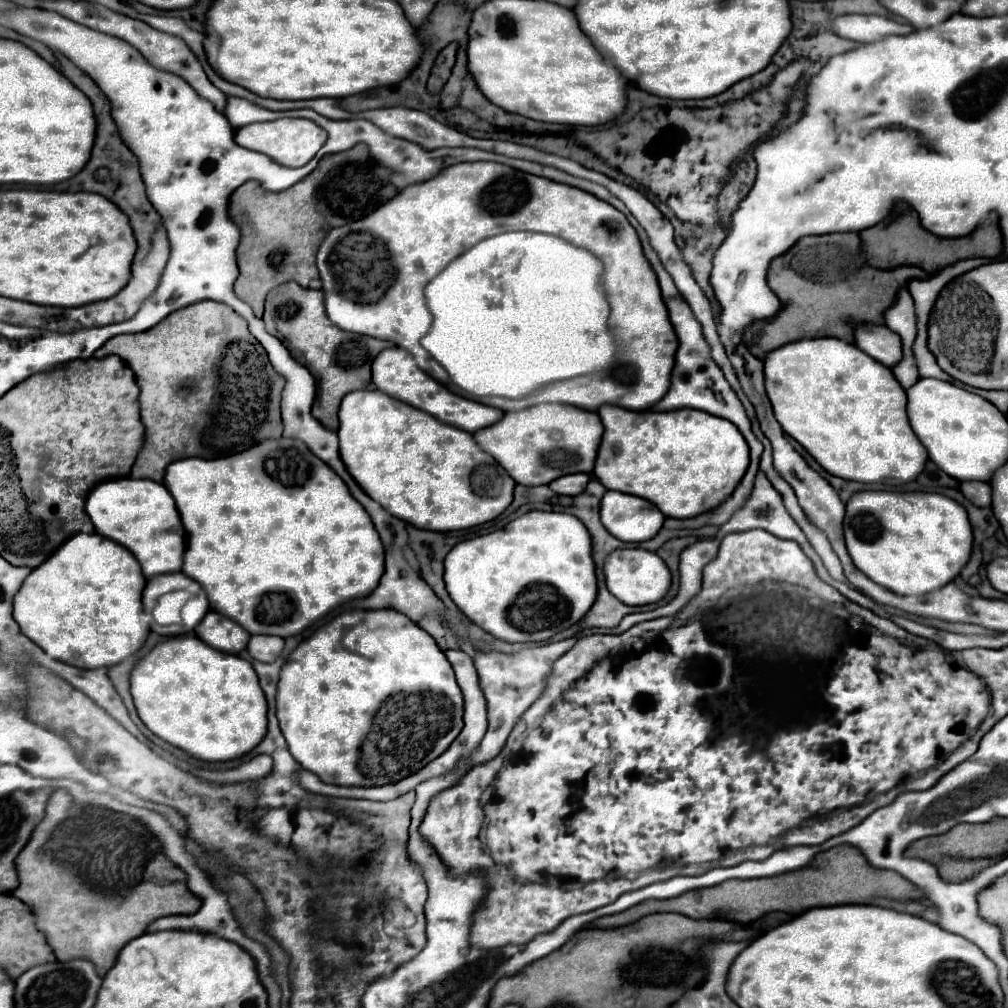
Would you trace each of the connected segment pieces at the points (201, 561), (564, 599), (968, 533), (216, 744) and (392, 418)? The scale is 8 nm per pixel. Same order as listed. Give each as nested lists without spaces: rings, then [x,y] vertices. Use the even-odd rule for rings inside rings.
[[[266,440],[244,452],[214,460],[176,460],[166,470],[164,486],[176,500],[188,536],[182,572],[206,590],[212,610],[234,618],[250,634],[274,634],[280,638],[300,634],[338,604],[370,594],[378,586],[384,570],[384,546],[368,512],[352,498],[344,480],[300,440]],[[280,448],[296,448],[302,462],[290,464],[290,470],[284,464],[284,476],[276,478],[266,472],[264,462]]]
[[[532,510],[532,512],[526,512],[522,514],[520,518],[512,520],[506,528],[502,530],[496,530],[492,534],[486,534],[486,536],[478,536],[478,538],[472,538],[472,540],[464,540],[460,544],[456,544],[450,554],[446,556],[444,560],[444,582],[446,582],[446,590],[450,594],[450,598],[454,600],[454,604],[474,622],[478,624],[480,628],[484,628],[486,632],[490,632],[492,636],[500,638],[500,640],[506,640],[506,642],[542,642],[542,640],[548,640],[552,638],[554,634],[558,634],[562,628],[570,628],[572,624],[576,624],[584,614],[586,610],[590,610],[590,606],[594,604],[594,594],[596,594],[596,574],[594,574],[594,560],[592,560],[592,540],[590,540],[590,534],[586,530],[586,526],[576,518],[576,516],[570,516],[570,514],[558,514],[558,512],[538,512],[538,510]]]
[[[856,492],[846,502],[844,538],[860,572],[904,596],[926,594],[952,582],[972,552],[972,528],[966,510],[936,492]]]
[[[174,636],[158,642],[130,672],[130,694],[150,732],[200,760],[234,760],[256,748],[266,736],[266,698],[252,664],[240,656],[214,650],[196,636]]]
[[[356,390],[346,394],[340,404],[338,418],[340,454],[354,480],[372,500],[384,506],[384,510],[416,528],[432,532],[466,530],[494,520],[512,502],[516,482],[474,442],[470,432],[444,424],[428,412],[412,408],[410,404],[404,404],[378,390]]]

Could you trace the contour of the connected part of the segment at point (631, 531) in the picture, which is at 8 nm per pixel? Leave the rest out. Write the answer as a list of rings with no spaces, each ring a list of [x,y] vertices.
[[[608,490],[604,494],[604,510],[602,510],[602,504],[600,504],[600,514],[604,516],[604,520],[602,520],[604,528],[622,542],[650,540],[650,538],[654,538],[658,534],[658,530],[664,524],[664,514],[656,506],[652,506],[652,502],[646,502],[644,498],[638,498],[638,496],[614,492],[614,490]]]

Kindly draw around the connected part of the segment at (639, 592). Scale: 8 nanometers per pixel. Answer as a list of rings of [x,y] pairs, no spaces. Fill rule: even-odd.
[[[622,548],[610,552],[604,562],[604,576],[608,590],[628,606],[644,606],[662,600],[672,582],[670,570],[664,564],[664,560],[656,552],[644,548]]]

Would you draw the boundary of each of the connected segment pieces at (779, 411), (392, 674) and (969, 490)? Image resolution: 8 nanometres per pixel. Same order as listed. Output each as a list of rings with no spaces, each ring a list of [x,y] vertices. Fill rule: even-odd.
[[[804,338],[804,340],[790,342],[782,348],[776,348],[772,352],[768,352],[764,358],[764,384],[766,384],[766,392],[768,392],[768,398],[774,408],[774,416],[780,422],[780,426],[784,428],[784,432],[788,436],[792,436],[796,442],[800,442],[808,450],[808,454],[832,476],[838,476],[844,480],[856,480],[856,482],[864,482],[864,484],[900,486],[900,484],[914,480],[924,470],[928,454],[926,454],[926,448],[916,440],[916,434],[910,430],[910,424],[906,418],[906,392],[902,390],[902,386],[898,386],[898,380],[894,378],[894,374],[890,374],[890,370],[886,366],[882,366],[880,362],[876,362],[874,358],[870,358],[868,354],[858,350],[854,344],[848,344],[838,338]]]
[[[350,610],[300,642],[282,666],[276,716],[290,754],[326,784],[384,786],[438,758],[460,734],[464,700],[434,638],[396,610]]]
[[[960,482],[960,492],[976,506],[990,506],[990,484],[988,482]]]

